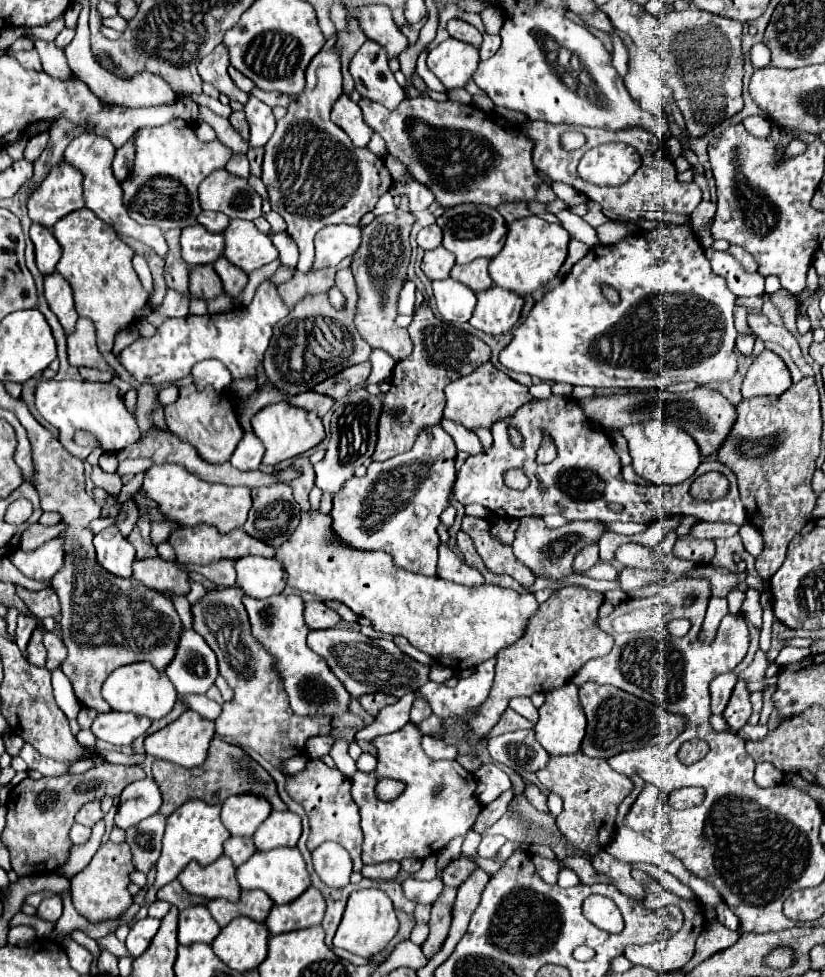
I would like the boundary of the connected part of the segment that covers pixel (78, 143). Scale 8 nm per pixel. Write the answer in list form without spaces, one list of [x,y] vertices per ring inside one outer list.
[[[83,133],[79,137],[75,137],[69,147],[65,149],[65,161],[75,165],[81,173],[83,173],[83,195],[85,195],[85,207],[87,209],[93,209],[93,213],[107,221],[117,233],[121,235],[127,235],[127,237],[135,237],[143,243],[147,243],[157,255],[165,257],[165,251],[167,251],[167,243],[165,243],[165,237],[163,237],[163,231],[155,225],[139,225],[137,221],[133,221],[125,207],[123,207],[123,191],[121,191],[121,185],[117,183],[117,179],[113,177],[113,171],[111,171],[111,161],[115,157],[115,147],[109,139],[105,137],[99,137],[95,133]]]

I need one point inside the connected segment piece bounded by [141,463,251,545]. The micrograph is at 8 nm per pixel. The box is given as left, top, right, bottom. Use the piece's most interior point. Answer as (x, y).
(184, 500)

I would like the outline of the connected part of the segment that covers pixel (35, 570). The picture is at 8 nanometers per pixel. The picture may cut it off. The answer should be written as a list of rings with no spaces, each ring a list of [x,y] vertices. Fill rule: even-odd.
[[[53,539],[35,551],[21,551],[9,555],[9,561],[29,579],[47,581],[63,567],[63,549],[61,541]]]

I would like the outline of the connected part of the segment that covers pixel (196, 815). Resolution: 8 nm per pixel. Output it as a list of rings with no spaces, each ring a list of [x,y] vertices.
[[[187,801],[185,805],[181,805],[175,813],[171,813],[167,817],[163,851],[157,861],[157,879],[155,879],[155,885],[149,887],[149,893],[147,893],[149,903],[155,901],[157,889],[167,885],[169,881],[177,879],[177,875],[183,871],[183,867],[189,861],[195,859],[201,865],[207,865],[223,855],[223,843],[231,837],[231,833],[223,827],[223,823],[219,819],[219,811],[221,811],[221,805],[209,805],[205,801]]]

